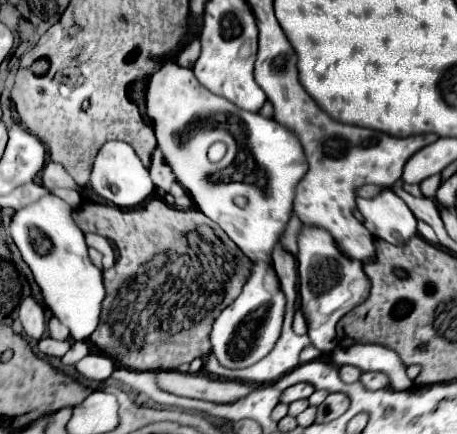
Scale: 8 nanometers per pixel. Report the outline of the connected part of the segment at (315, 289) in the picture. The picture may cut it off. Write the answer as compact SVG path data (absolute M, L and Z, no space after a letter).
M302 226L298 238L298 274L300 274L300 302L308 322L310 342L324 354L336 348L336 322L368 298L370 280L362 270L362 262L350 262L334 246L330 236L324 230L314 230L312 226Z

